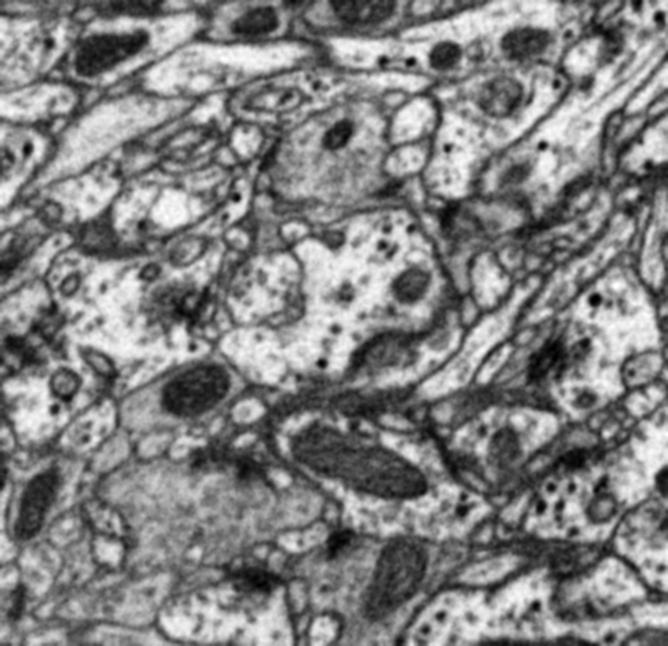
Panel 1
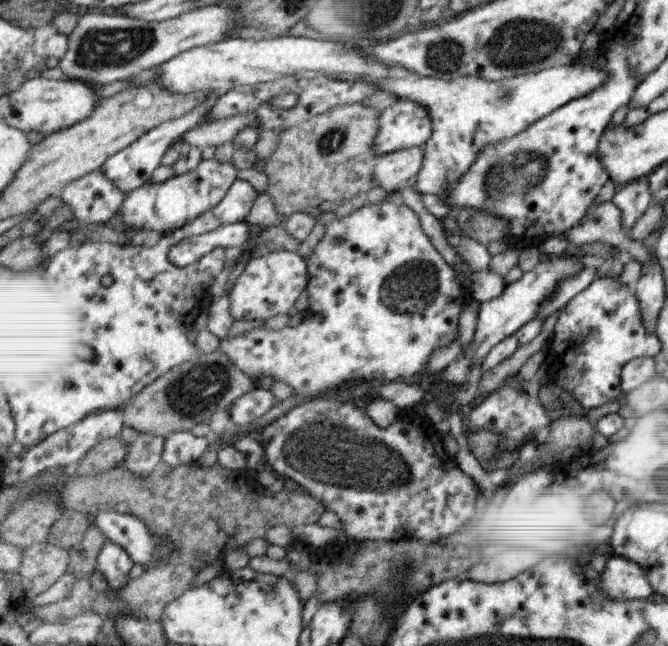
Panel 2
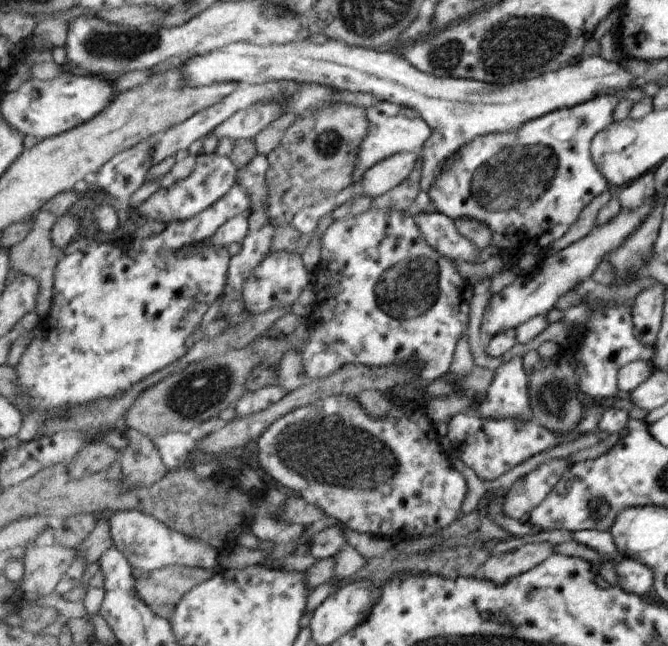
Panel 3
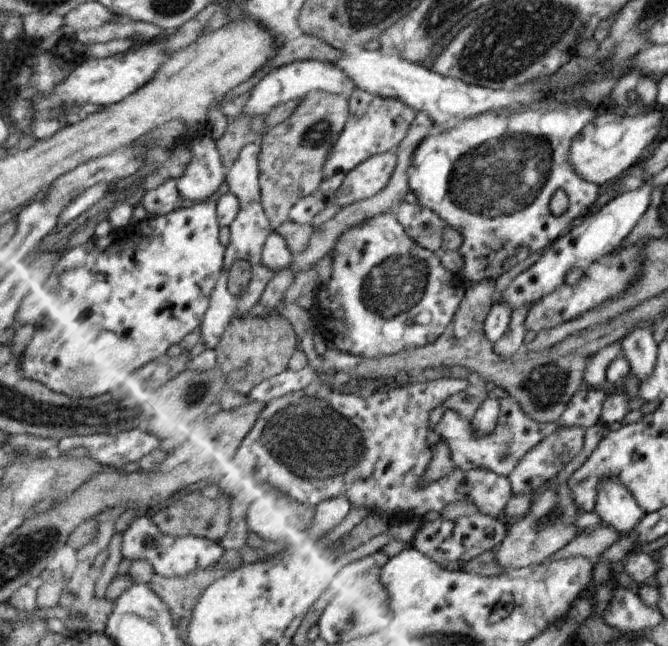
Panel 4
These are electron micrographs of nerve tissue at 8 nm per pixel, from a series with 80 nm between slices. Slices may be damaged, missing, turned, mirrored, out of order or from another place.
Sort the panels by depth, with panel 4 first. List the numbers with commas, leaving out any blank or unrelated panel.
4, 3, 2, 1

